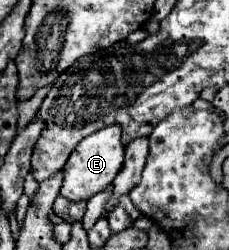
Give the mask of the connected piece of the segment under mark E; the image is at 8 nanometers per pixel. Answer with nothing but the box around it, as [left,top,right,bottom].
[60,123,124,201]

